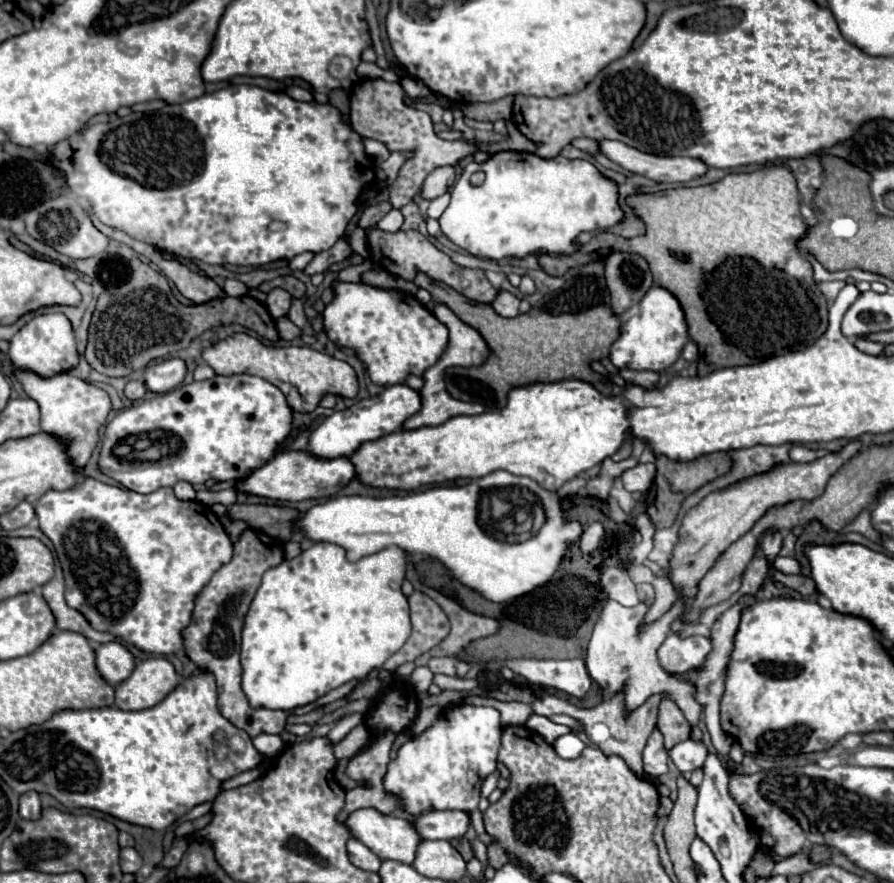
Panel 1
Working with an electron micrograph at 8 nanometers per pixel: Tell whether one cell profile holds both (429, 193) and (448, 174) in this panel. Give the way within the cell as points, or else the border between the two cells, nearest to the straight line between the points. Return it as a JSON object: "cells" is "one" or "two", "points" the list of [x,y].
{"cells":"one","points":[[440,183]]}

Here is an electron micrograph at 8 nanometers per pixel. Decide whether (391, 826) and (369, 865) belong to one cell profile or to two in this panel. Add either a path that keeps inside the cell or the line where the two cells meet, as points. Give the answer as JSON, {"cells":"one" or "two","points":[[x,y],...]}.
{"cells":"two","points":[[353,838],[356,838],[359,842],[364,843],[364,845],[366,845],[366,847],[369,847],[376,855],[378,855],[378,857],[382,861]]}

